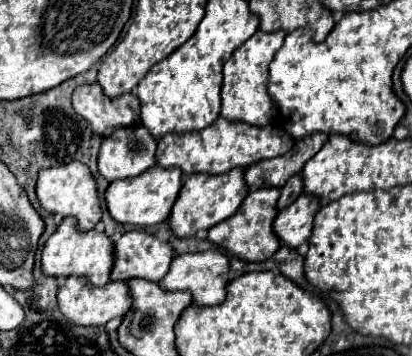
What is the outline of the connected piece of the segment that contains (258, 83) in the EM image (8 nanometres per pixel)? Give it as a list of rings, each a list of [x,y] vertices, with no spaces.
[[[257,31],[253,37],[249,37],[241,47],[235,49],[235,53],[229,57],[229,61],[223,65],[223,87],[221,87],[221,115],[227,121],[241,121],[247,125],[269,125],[277,117],[277,107],[273,105],[271,97],[267,95],[267,67],[281,47],[285,39],[283,31],[265,33]]]

